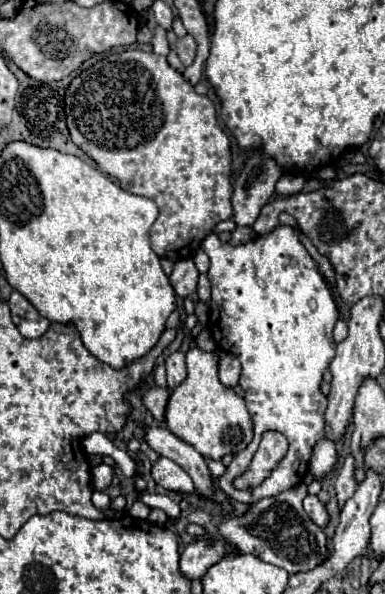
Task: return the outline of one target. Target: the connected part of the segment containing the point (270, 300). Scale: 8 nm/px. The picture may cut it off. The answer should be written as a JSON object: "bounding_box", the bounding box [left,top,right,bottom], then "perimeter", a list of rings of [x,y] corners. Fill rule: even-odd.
{"bounding_box":[202,226,338,504],"perimeter":[[[278,226],[270,234],[258,236],[256,240],[246,242],[242,246],[224,244],[216,236],[216,232],[212,232],[204,238],[202,250],[210,258],[208,278],[212,284],[212,300],[210,300],[212,336],[218,348],[234,354],[242,364],[240,386],[246,390],[244,400],[254,422],[254,440],[248,444],[246,450],[234,456],[234,460],[226,468],[226,474],[218,478],[218,488],[226,496],[238,502],[252,504],[262,498],[276,496],[284,490],[290,490],[292,486],[298,486],[298,482],[302,482],[306,476],[314,444],[320,438],[324,438],[326,396],[320,392],[320,384],[322,384],[324,370],[330,366],[334,358],[336,342],[332,340],[332,330],[338,320],[338,308],[326,280],[318,272],[316,262],[310,258],[310,254],[298,240],[298,232],[290,226]],[[266,430],[276,430],[288,438],[288,444],[290,444],[288,454],[278,464],[278,468],[270,474],[270,478],[266,478],[262,486],[252,490],[234,490],[232,480],[248,468],[254,452],[258,450],[262,434]]]}

